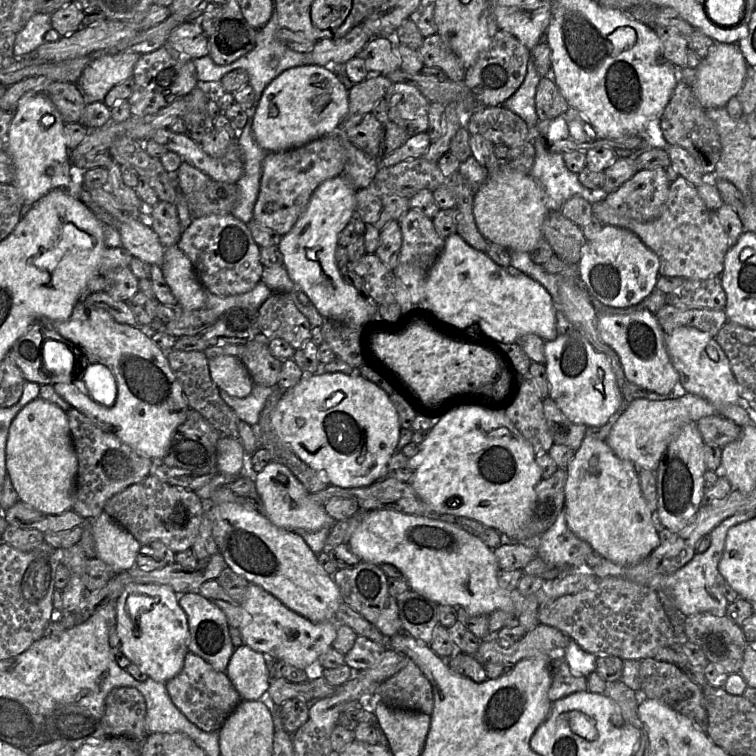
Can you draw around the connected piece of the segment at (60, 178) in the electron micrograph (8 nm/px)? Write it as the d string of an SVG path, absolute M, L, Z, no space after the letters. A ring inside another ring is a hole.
M44 93L26 94L20 98L5 139L6 151L11 156L14 167L11 184L17 188L23 203L30 206L52 189L62 189L84 203L103 224L115 226L114 218L92 200L89 190L82 184L82 176L71 175L70 151L65 143L64 124L60 112ZM46 115L55 118L53 125L48 128L42 124L42 118Z

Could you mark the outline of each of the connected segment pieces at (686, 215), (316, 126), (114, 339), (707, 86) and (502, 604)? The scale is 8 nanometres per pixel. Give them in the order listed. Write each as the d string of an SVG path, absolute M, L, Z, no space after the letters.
M682 176L670 183L668 198L660 215L649 222L639 222L618 213L605 201L592 204L592 215L603 225L625 228L635 233L659 258L659 275L679 276L686 280L707 280L720 276L730 248L727 234L716 215Z
M319 65L289 68L274 78L263 91L252 118L252 133L267 152L296 149L334 134L349 112L349 90L337 75Z
M82 299L75 304L69 319L49 324L49 326L65 341L80 348L82 354L91 354L97 357L98 362L112 372L117 384L117 398L111 407L103 406L92 399L88 394L85 382L80 382L81 380L78 379L54 384L55 392L99 428L115 435L139 455L160 462L169 450L175 430L186 420L190 410L182 385L169 365L166 352L157 347L139 326L118 323L107 311L101 308L89 308Z
M714 43L708 55L701 59L697 69L692 91L700 103L706 108L726 107L727 102L737 96L744 84L748 64L738 46L738 43Z
M370 510L370 511L360 511L360 522L357 528L352 533L348 543L348 547L351 551L357 555L362 562L372 563L376 565L381 564L391 564L397 567L404 576L404 579L408 583L411 590L423 595L424 597L430 599L438 605L448 605L454 608L463 608L470 615L490 615L496 610L502 610L508 613L515 614L518 616L521 614L523 610L523 605L525 600L529 596L523 596L517 589L513 589L511 591L503 589L498 584L498 572L501 570L497 561L497 558L494 554L494 549L488 547L485 543L483 543L479 538L469 534L462 528L460 528L455 523L450 523L443 521L441 519L433 519L428 517L420 517L411 514L405 514L393 510Z

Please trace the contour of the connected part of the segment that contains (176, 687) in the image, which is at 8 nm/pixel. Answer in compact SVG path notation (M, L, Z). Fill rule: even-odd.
M186 654L181 671L165 683L174 705L197 727L205 732L217 731L242 701L225 672L215 670L199 656Z

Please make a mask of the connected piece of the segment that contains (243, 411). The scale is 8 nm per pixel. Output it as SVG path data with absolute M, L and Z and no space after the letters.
M254 384L251 393L245 398L230 396L222 389L220 389L220 396L235 411L240 420L255 428L259 421L260 413L273 391L274 387Z

